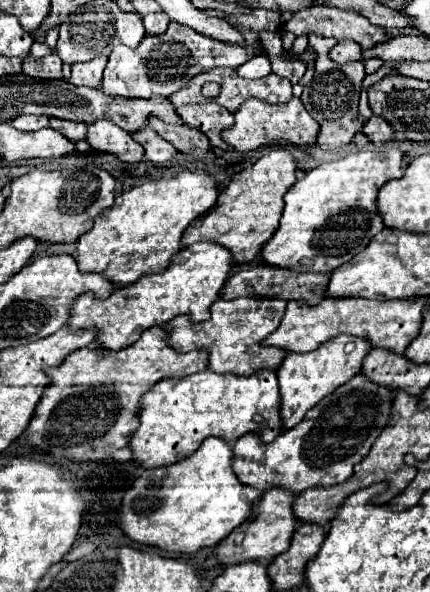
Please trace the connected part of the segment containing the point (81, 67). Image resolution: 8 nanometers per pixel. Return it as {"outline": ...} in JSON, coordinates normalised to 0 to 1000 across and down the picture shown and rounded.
{"outline":[[[226,95],[207,105],[179,105],[165,111],[165,132],[160,139],[174,145],[207,145],[207,149],[235,149],[235,128],[244,118],[249,98]]]}

